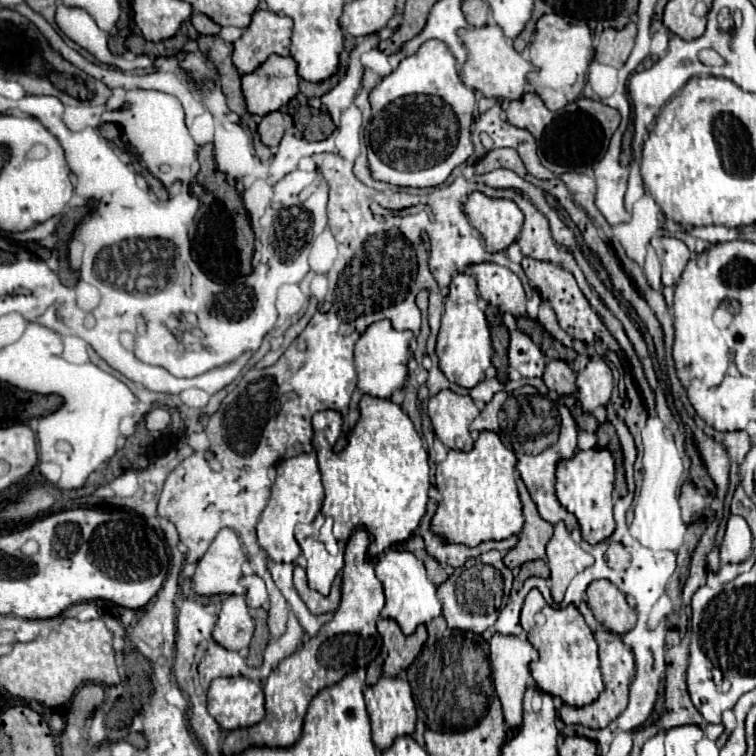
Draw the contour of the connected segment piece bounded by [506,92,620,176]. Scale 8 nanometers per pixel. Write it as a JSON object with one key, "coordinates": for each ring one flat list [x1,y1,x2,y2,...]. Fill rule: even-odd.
{"coordinates":[[524,94,522,100,514,100,506,110,508,122,516,128,526,128,538,142,538,156,542,164,556,176,564,172,586,172,594,162,602,160,614,130,620,124,618,110,590,98,580,98,566,108,552,112,546,108,538,94]]}

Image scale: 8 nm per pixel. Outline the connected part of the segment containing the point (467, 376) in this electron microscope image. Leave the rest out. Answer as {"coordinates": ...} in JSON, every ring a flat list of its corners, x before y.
{"coordinates":[[456,274,450,282,450,294,446,296,446,310,438,332,436,354,440,358,440,370,450,382,462,388,474,388,492,366,492,352,490,328,484,310,480,310,476,280,470,274]]}

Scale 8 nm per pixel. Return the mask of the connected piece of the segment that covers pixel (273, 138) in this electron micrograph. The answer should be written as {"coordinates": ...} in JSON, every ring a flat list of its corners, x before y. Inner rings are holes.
{"coordinates":[[272,112,262,118,258,124,258,134,262,136,262,144,268,148,274,148,280,144,284,132,292,128,292,118,286,112]]}

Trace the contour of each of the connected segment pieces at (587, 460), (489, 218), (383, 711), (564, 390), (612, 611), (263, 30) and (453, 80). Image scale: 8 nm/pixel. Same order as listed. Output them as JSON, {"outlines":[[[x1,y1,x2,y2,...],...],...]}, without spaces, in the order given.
{"outlines":[[[590,448,576,452,572,460,562,460,556,470,556,496,560,504,578,518,582,538,588,544,600,544,614,532,612,490,614,490,614,460,608,450]],[[472,192,464,204,470,224,482,234,488,252,502,252,514,244,522,232,524,216,510,200,494,200,482,192]],[[382,676,376,682,376,686,366,688,364,698,366,698,370,722,372,722,372,740,380,750,390,748,390,744,394,742,394,734,414,734,416,706,412,698,412,688,404,676,396,676,396,678]],[[552,360,544,370,544,384,558,394,574,394,576,392,576,374,562,360]],[[596,580,586,590,588,606,596,620,614,634,626,634,636,624,636,610,626,602,626,596,610,582]],[[268,10,254,12,250,26,244,30,242,38,234,42,234,66,244,74,250,74,272,54,288,56,290,34,290,18,282,18]],[[428,40,414,56,408,56,392,74,384,76,382,82,370,92,370,104,370,146,374,152,368,152,368,162,374,180,382,180,400,188,440,186,454,168,464,164,473,154,470,126,476,96,460,80,454,54,440,40]]]}

